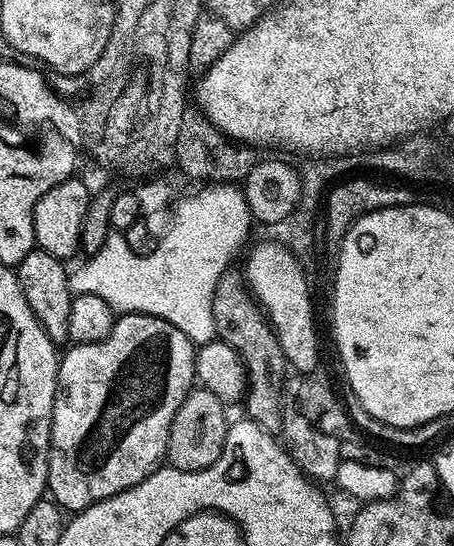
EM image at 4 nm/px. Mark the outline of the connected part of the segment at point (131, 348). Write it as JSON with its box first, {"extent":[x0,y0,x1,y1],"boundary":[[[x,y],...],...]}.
{"extent":[47,312,197,514],"boundary":[[[128,312],[116,319],[105,338],[68,349],[59,361],[59,383],[51,411],[47,488],[50,499],[74,514],[85,512],[91,504],[137,486],[160,467],[167,455],[167,439],[173,418],[197,380],[197,348],[190,338],[177,330],[177,326],[156,316],[147,316],[144,312]]]}

